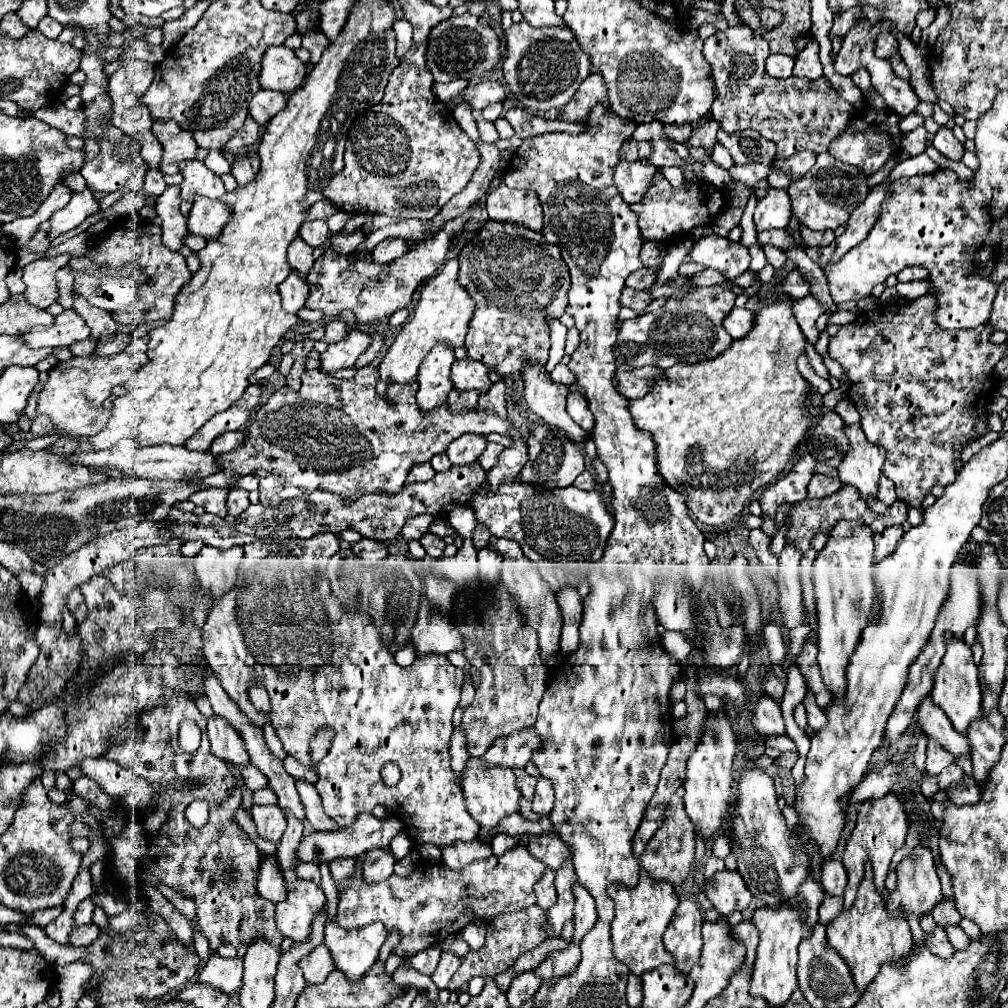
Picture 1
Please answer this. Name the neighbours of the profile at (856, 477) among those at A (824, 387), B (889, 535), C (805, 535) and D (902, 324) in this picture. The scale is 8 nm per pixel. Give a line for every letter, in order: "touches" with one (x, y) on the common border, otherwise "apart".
A: apart
B: apart
C: touches (856, 490)
D: touches (875, 445)

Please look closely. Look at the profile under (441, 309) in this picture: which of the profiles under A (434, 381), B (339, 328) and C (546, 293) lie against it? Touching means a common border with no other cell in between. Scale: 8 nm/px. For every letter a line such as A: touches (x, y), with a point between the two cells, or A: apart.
A: touches (428, 353)
B: apart
C: touches (469, 295)

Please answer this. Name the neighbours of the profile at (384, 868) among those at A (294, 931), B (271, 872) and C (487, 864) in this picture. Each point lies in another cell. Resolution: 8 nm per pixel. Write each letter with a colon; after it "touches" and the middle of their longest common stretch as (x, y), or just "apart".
A: apart
B: apart
C: touches (375, 881)

